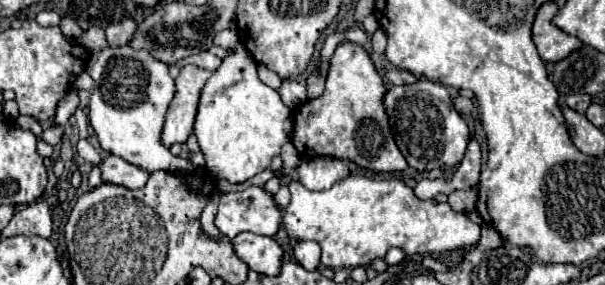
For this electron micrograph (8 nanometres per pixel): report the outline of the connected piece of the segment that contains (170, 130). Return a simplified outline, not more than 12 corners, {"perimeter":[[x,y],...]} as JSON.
{"perimeter":[[184,65],[162,141],[186,143],[200,91],[214,71]]}

